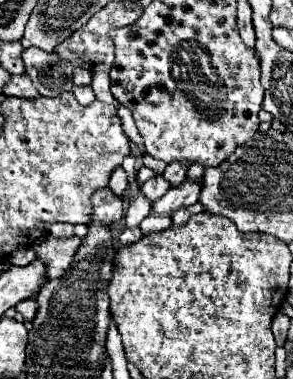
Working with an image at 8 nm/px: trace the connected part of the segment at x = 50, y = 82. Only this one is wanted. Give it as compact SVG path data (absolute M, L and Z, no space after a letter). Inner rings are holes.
M30 47L22 53L26 75L32 79L34 87L44 97L58 97L72 91L72 71L74 67L62 61L56 53L46 53L42 49Z

